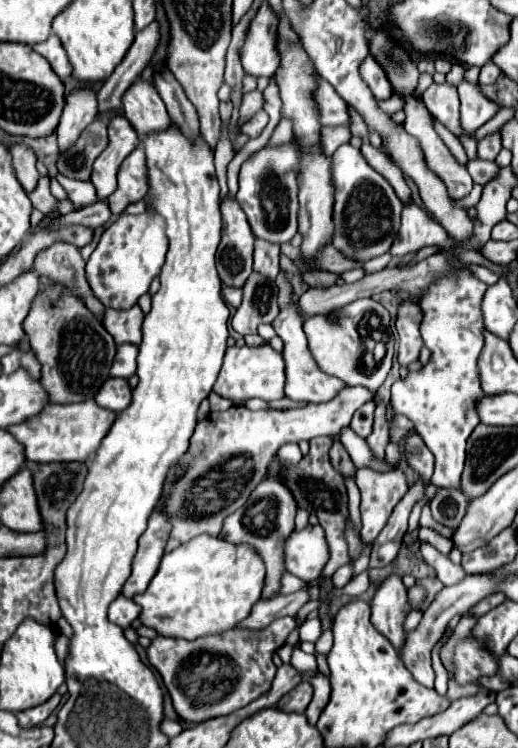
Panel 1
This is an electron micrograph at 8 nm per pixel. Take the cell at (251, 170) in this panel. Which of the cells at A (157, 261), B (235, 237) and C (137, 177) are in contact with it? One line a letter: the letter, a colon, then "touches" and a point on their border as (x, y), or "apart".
A: apart
B: touches (245, 216)
C: apart

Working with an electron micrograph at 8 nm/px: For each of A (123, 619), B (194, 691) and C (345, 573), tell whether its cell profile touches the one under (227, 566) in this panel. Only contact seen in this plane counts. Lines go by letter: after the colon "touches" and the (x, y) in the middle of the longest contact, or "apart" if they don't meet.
A: touches (139, 606)
B: touches (198, 636)
C: apart

